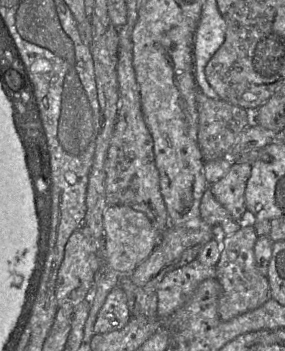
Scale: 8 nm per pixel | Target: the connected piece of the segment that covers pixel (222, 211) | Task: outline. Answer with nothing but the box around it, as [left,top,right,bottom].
[200,188,244,239]

